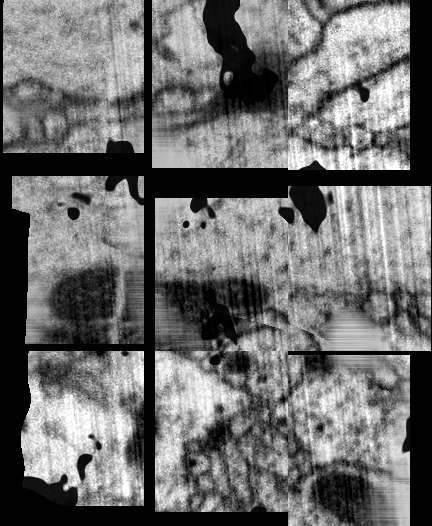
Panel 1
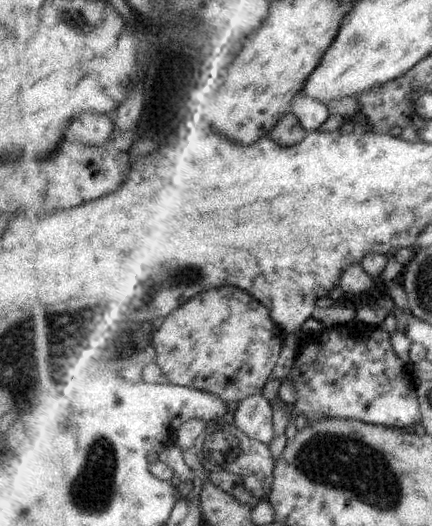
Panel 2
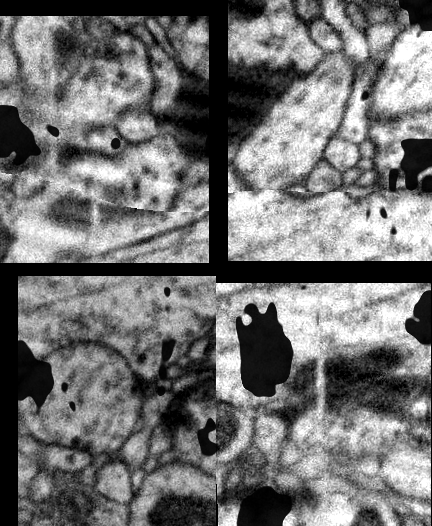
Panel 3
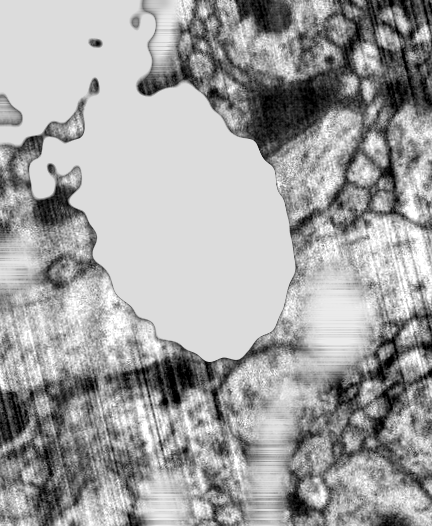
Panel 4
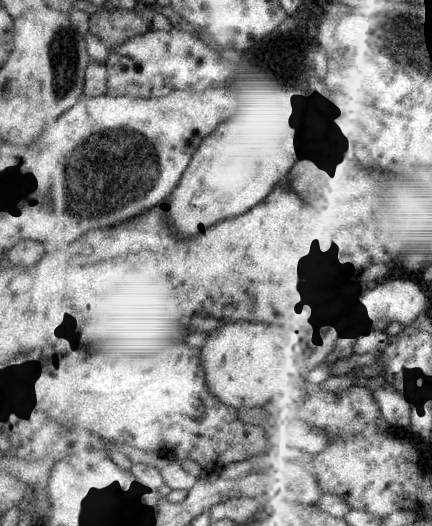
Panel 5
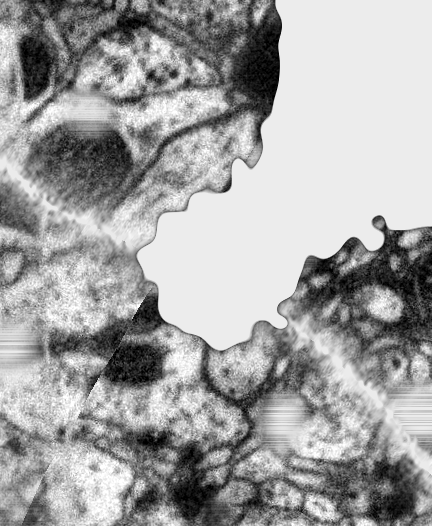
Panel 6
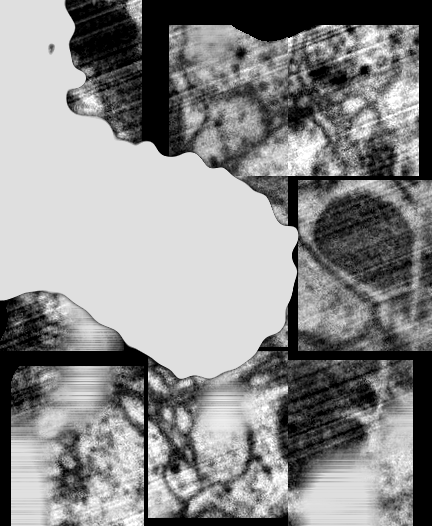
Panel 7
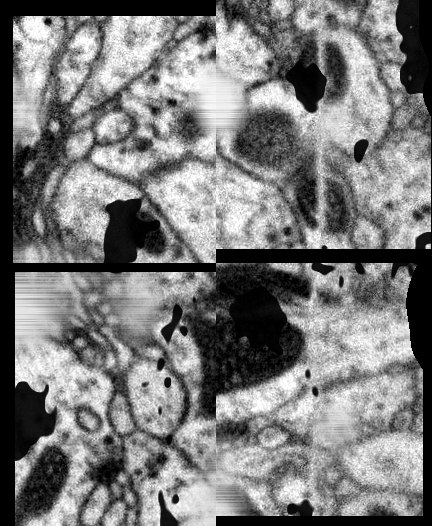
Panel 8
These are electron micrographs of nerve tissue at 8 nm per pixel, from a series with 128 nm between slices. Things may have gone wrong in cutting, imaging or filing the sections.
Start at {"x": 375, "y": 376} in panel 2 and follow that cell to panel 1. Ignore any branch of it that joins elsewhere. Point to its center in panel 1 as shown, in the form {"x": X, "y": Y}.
{"x": 340, "y": 414}

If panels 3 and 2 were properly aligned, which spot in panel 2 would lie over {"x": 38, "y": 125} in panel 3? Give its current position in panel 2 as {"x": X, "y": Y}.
{"x": 11, "y": 96}

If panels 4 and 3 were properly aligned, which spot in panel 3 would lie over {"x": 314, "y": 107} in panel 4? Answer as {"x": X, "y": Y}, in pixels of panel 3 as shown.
{"x": 289, "y": 89}

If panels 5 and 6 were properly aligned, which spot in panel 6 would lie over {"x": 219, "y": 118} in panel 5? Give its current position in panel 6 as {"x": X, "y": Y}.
{"x": 189, "y": 119}

